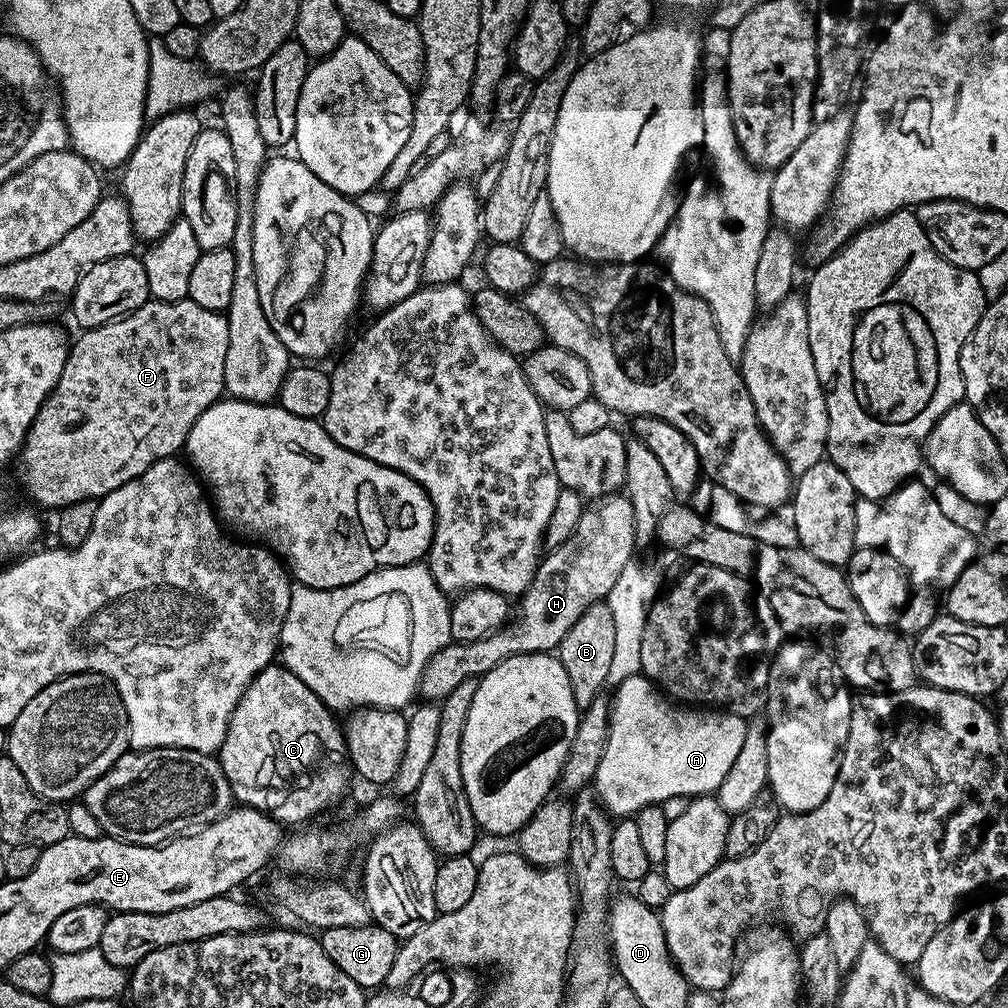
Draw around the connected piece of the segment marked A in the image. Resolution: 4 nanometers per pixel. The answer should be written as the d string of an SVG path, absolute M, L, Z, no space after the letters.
M640 674L626 678L614 688L608 714L606 750L598 762L594 791L604 811L613 818L632 818L648 804L662 806L670 798L695 798L715 794L722 786L742 742L746 738L749 721L745 717L711 706L685 706L669 698L647 676Z

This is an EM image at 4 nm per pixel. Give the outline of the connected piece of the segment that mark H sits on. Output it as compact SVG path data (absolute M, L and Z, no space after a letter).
M613 494L589 503L582 518L578 518L578 526L574 526L574 534L541 559L530 586L519 597L520 617L480 640L465 644L453 642L438 650L438 654L426 662L420 675L419 699L439 702L466 678L479 680L506 658L527 652L551 653L559 649L562 638L570 634L570 626L586 614L588 607L607 601L614 582L634 560L632 548L636 545L634 510L627 495Z

